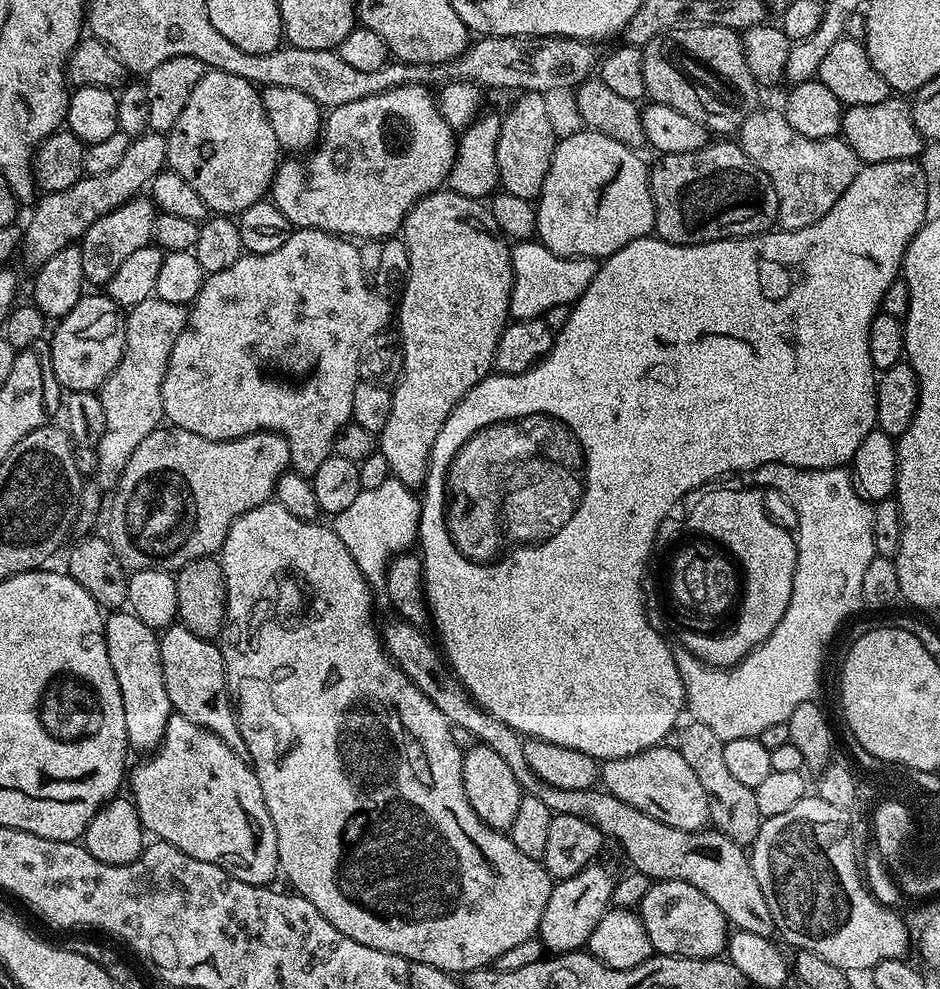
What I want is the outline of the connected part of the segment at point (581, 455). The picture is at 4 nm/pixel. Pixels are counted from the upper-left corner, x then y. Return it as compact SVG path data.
M516 412L516 416L500 416L500 420L488 420L488 424L480 424L480 428L472 428L460 444L456 444L456 452L448 456L448 464L444 464L444 480L440 480L440 524L444 524L444 536L448 536L448 544L452 544L452 552L464 560L464 564L472 564L472 568L500 568L504 560L512 560L516 552L536 552L536 548L544 548L544 544L552 544L576 516L580 516L580 508L584 508L584 500L588 500L588 484L592 484L592 464L588 464L588 448L584 448L584 440L580 440L580 432L564 420L564 416L556 416L556 412Z

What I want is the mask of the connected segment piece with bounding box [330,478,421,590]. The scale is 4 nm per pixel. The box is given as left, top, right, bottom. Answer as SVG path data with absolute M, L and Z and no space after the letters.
M395 478L374 486L374 490L362 490L351 506L346 506L331 521L330 526L342 538L350 558L358 562L358 570L366 578L369 588L383 590L386 586L386 570L393 556L407 552L417 543L420 535L421 497L413 489Z

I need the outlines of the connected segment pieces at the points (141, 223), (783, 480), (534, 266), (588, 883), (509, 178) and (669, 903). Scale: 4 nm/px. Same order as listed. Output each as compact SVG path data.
M147 195L135 196L133 200L128 200L122 206L110 210L90 230L86 230L84 239L79 241L78 247L82 254L82 274L89 285L107 285L108 280L134 254L134 250L142 250L153 243L156 230L156 218L158 209Z
M770 462L754 469L755 476L757 485L765 484L760 486L781 492L796 511L796 569L790 606L786 614L782 614L782 622L774 626L774 634L757 644L740 663L729 668L712 668L682 646L673 647L672 650L674 666L678 668L678 674L682 678L687 715L702 722L702 726L707 726L723 741L751 736L758 738L762 730L786 724L790 714L793 714L802 702L816 696L824 647L831 642L832 635L840 628L840 623L856 607L861 607L862 577L866 575L866 566L870 566L876 556L872 508L869 501L857 492L851 475L844 468L795 468L792 464Z
M529 238L513 243L512 254L512 293L508 303L508 314L512 320L535 320L543 317L550 306L573 305L594 282L597 261L588 256L559 256L535 239Z
M601 862L588 864L578 874L565 880L556 880L552 886L550 902L546 902L546 910L542 910L542 922L538 939L549 953L574 952L587 945L590 934L594 934L594 926L606 914L612 898L614 875Z
M520 92L517 100L508 108L508 113L503 113L498 134L498 174L500 175L499 187L503 191L535 201L542 190L542 182L546 182L546 174L550 170L550 158L556 148L558 133L552 125L552 116L548 113L548 104L543 92Z
M657 880L649 883L646 898L642 898L639 909L646 934L650 934L653 949L661 956L685 956L711 960L725 951L730 935L728 919L702 894L686 882Z

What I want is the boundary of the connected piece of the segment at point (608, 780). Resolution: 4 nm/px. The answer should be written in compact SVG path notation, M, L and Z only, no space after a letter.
M675 746L647 748L626 758L603 761L598 780L603 791L622 798L626 806L634 806L642 814L650 814L650 818L658 818L658 822L666 822L666 826L698 832L709 823L706 790L702 790L694 770L690 770Z

